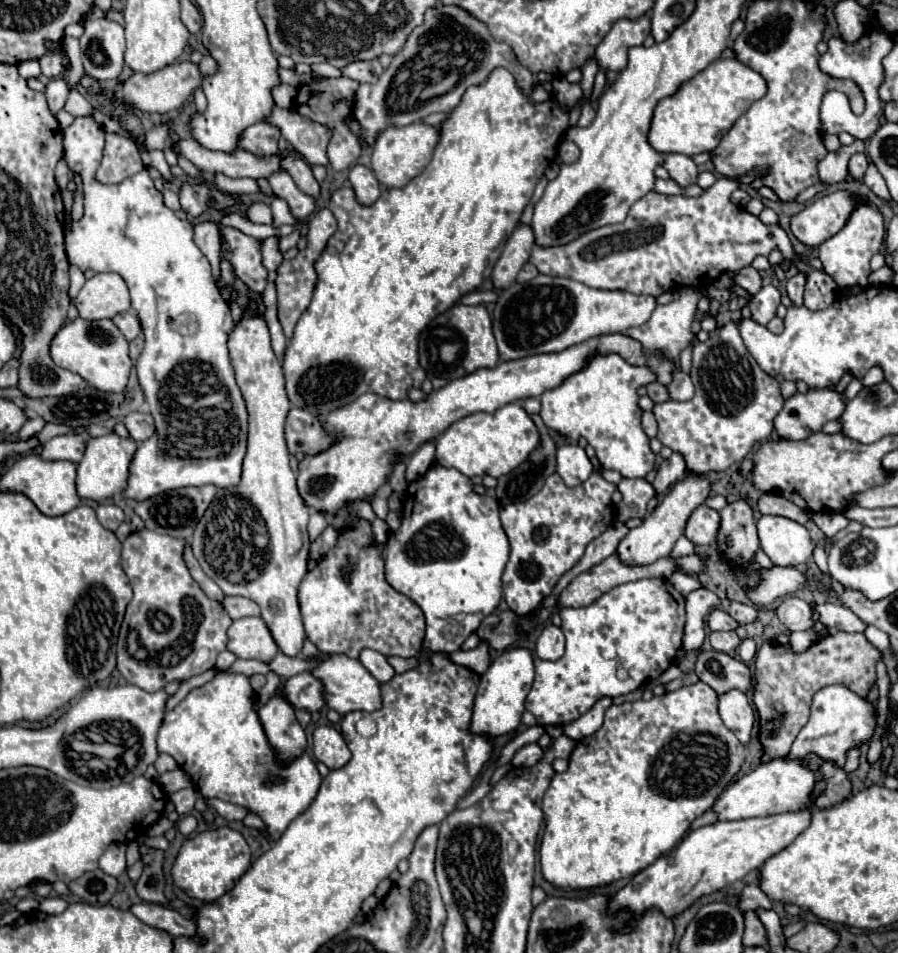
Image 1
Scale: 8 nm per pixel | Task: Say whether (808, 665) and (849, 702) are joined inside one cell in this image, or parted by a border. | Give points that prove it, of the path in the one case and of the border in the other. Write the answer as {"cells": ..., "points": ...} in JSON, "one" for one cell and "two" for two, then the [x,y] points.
{"cells":"two","points":[[788,754],[800,730],[804,728],[809,720],[812,700],[818,690],[822,690],[826,686],[841,684],[854,692],[854,694],[866,699]]}

